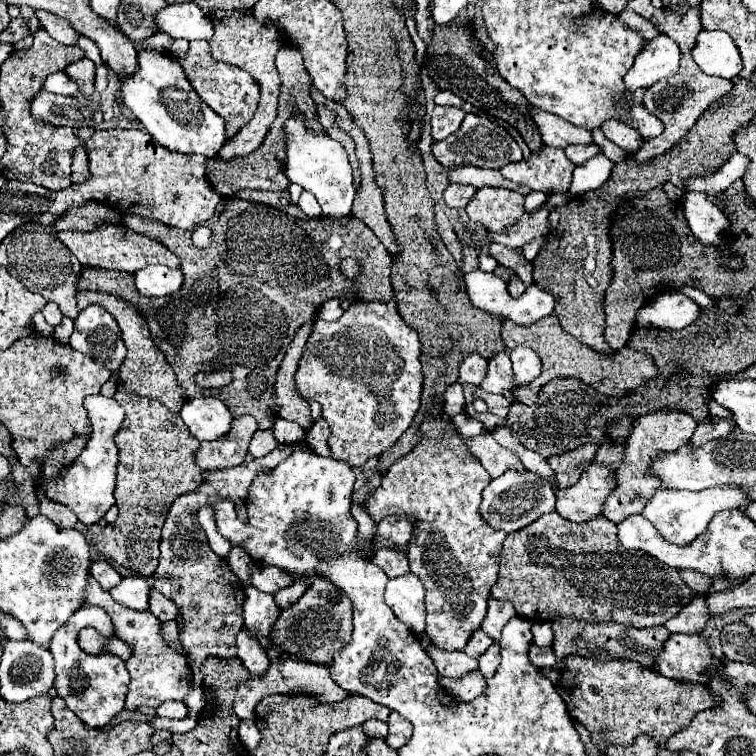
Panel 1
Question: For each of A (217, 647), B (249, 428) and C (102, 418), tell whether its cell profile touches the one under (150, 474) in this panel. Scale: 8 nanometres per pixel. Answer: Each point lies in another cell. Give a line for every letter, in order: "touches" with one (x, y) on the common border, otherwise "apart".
A: touches (165, 518)
B: touches (195, 460)
C: touches (117, 446)

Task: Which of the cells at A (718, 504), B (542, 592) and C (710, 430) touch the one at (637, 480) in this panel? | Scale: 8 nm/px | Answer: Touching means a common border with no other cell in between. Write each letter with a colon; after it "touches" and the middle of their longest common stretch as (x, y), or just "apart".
A: touches (649, 499)
B: touches (608, 519)
C: touches (692, 433)

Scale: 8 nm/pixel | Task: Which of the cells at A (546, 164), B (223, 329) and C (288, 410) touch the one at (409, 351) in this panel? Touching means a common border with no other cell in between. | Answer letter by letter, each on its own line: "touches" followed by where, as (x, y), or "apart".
A: apart
B: touches (375, 300)
C: touches (295, 381)

